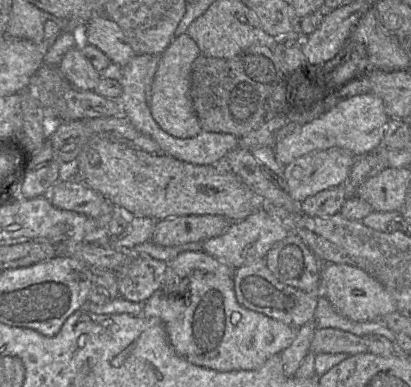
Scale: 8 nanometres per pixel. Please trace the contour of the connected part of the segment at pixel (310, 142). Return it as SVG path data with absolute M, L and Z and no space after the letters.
M371 92L355 95L339 101L319 117L300 125L280 139L273 147L274 154L276 160L284 166L312 151L332 147L342 148L361 157L383 146L383 133L389 119L379 97Z

